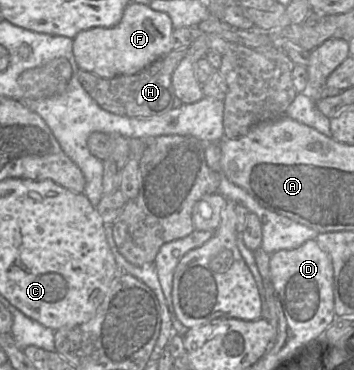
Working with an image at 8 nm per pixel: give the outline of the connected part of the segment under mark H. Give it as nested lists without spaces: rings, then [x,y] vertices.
[[[187,50],[171,51],[133,75],[106,79],[79,69],[77,77],[86,92],[107,112],[138,118],[160,116],[184,104],[174,93],[172,75],[186,53]]]

